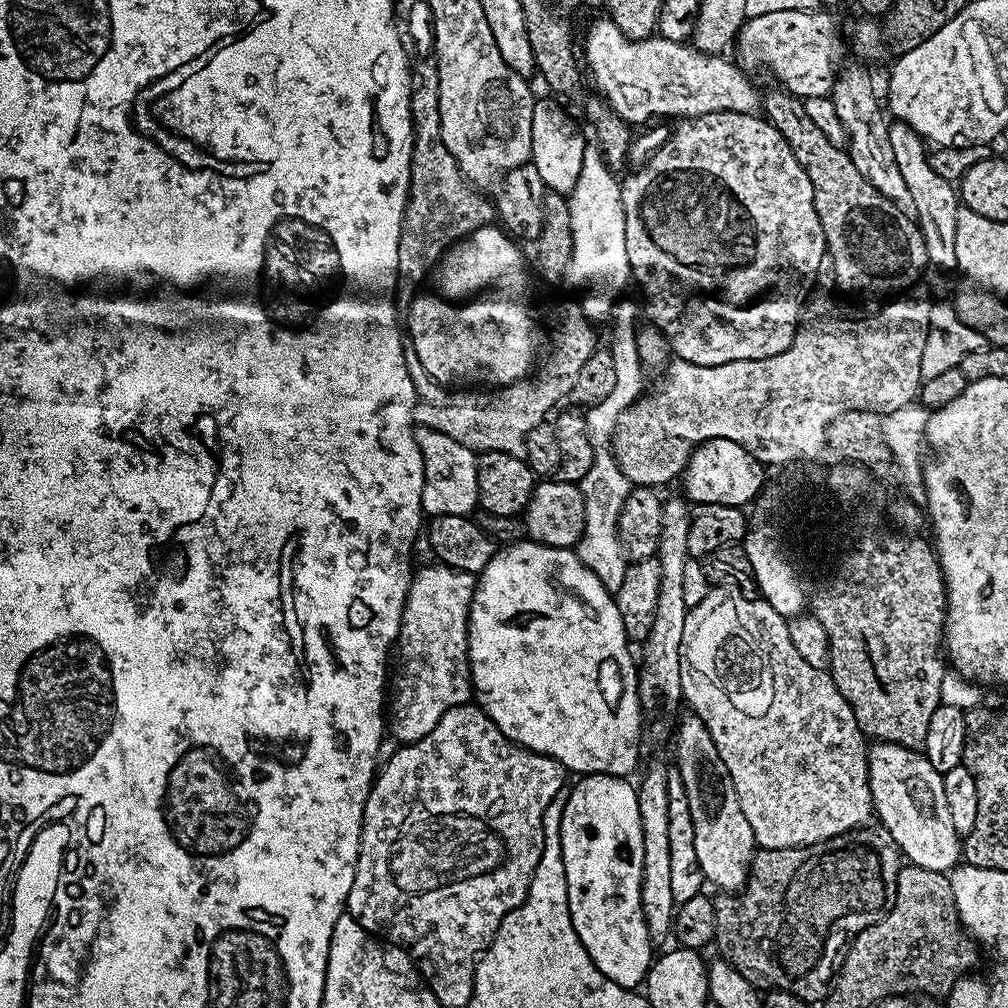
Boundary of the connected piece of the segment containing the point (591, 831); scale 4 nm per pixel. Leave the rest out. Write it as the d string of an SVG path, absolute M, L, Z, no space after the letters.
M607 772L584 774L577 780L580 781L569 790L568 797L564 800L564 809L559 809L558 812L560 817L562 862L566 866L566 886L568 887L570 918L572 919L574 930L578 934L582 946L586 946L586 954L590 954L594 966L598 966L598 970L602 970L602 974L606 974L606 978L610 978L610 982L614 982L623 988L636 990L643 985L648 975L648 969L652 967L654 959L654 953L652 953L652 951L654 951L654 945L652 939L648 936L648 927L646 926L644 915L640 909L640 887L642 886L642 824L640 815L638 814L636 788L631 779L621 778L619 776L610 776Z

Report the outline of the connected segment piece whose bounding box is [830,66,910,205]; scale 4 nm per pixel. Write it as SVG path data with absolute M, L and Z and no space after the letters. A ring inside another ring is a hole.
M848 66L839 71L833 81L830 99L835 108L838 120L842 122L846 137L846 150L857 167L859 174L866 178L891 203L900 205L910 202L909 191L899 173L897 163L893 158L887 139L887 123L884 120L884 110L874 94L874 88L869 74L858 66Z

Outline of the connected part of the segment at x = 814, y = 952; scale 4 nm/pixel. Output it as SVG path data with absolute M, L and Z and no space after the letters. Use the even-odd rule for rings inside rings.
M865 826L859 830L846 832L842 836L835 836L817 844L806 844L802 848L760 848L753 851L752 863L748 866L748 883L744 885L739 895L720 894L712 901L714 918L716 919L714 948L720 951L717 953L724 961L730 966L734 966L734 970L738 970L738 974L742 974L742 978L746 978L746 982L750 982L756 988L789 991L790 994L794 994L807 1002L813 1002L813 1000L816 1000L816 1002L823 1001L828 994L830 981L837 971L838 961L849 943L850 934L862 928L869 928L872 924L880 921L880 917L884 915L889 907L890 893L893 891L894 881L901 867L901 850L898 849L888 833L884 830L875 832L872 826Z

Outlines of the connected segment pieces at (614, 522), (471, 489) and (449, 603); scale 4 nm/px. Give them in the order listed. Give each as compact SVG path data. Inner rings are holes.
M601 451L591 464L591 469L586 472L586 478L582 478L579 483L582 498L585 500L585 530L577 541L574 551L591 572L598 574L598 582L602 582L602 586L606 586L606 590L613 594L622 586L630 565L629 557L628 559L624 557L625 541L623 539L620 541L622 531L619 518L633 487L626 474L622 473L611 451L604 453Z
M436 430L433 436L423 437L422 451L424 453L423 511L429 517L471 517L472 511L477 511L480 502L476 469L478 456L472 445L464 443L463 440L454 439L446 430Z
M439 562L415 569L408 597L404 603L404 622L416 636L416 656L428 660L432 652L432 684L436 688L424 688L424 696L416 704L424 704L424 730L433 728L446 710L459 704L467 704L474 696L474 677L468 666L468 611L472 608L472 596L476 593L477 577L471 572L457 572Z

